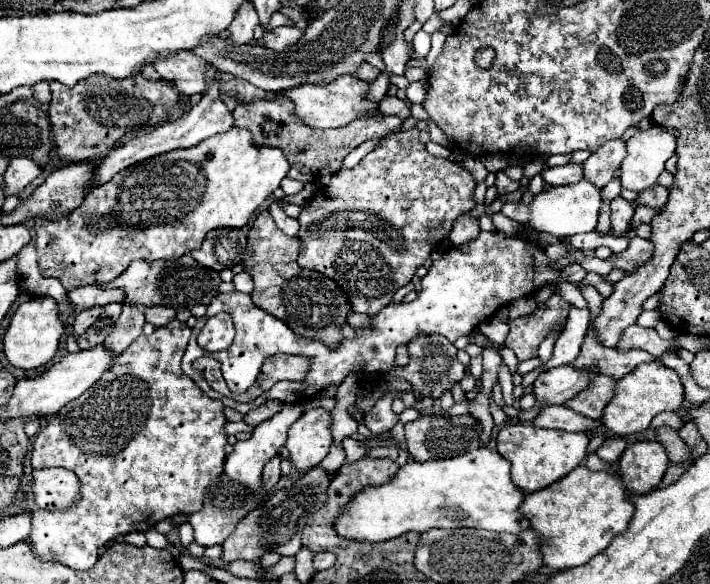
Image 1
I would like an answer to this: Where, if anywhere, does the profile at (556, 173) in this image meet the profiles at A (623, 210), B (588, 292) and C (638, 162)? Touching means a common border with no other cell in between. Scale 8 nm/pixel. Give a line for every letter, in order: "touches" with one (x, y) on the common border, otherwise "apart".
A: apart
B: apart
C: apart

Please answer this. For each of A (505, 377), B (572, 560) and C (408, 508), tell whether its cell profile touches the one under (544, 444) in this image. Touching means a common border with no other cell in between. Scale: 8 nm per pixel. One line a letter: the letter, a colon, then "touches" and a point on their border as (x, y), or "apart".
A: apart
B: touches (554, 481)
C: touches (509, 472)

